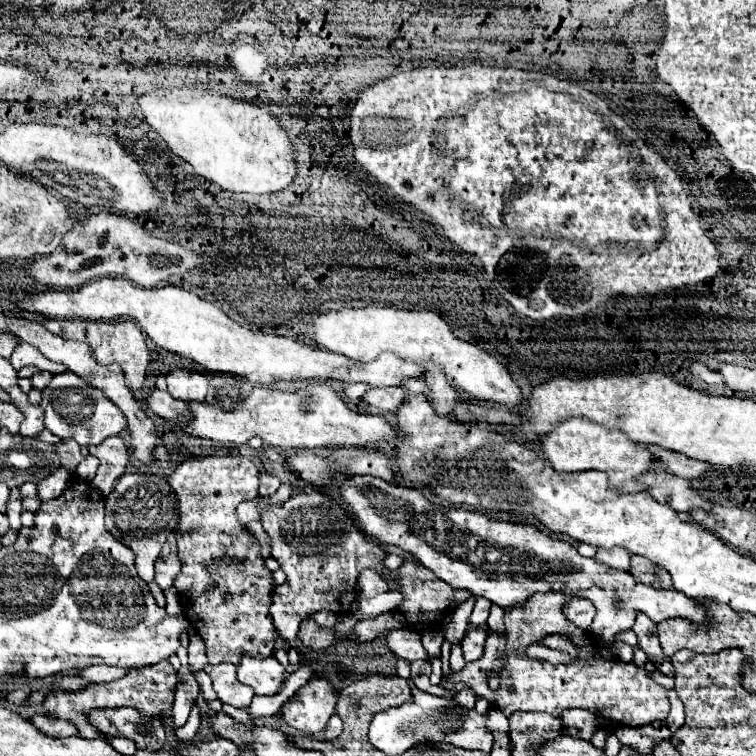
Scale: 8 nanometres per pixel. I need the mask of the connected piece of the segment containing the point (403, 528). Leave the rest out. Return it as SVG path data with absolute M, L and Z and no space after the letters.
M369 475L349 477L349 481L341 485L341 499L349 505L357 525L363 527L367 537L417 555L419 561L451 589L485 595L501 609L525 605L535 593L571 593L595 605L597 615L591 633L607 643L613 643L615 633L631 629L637 613L645 613L653 623L669 617L685 617L693 623L703 623L697 603L687 595L637 583L631 573L581 557L571 543L537 531L533 525L493 521L485 513L437 505L427 501L419 489L395 487Z

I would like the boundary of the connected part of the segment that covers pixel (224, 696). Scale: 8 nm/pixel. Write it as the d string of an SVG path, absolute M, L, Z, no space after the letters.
M219 663L219 665L205 665L203 671L211 677L213 689L217 691L217 697L221 703L229 703L233 707L245 709L251 705L253 699L253 689L245 687L243 683L237 681L235 675L235 665L233 663Z

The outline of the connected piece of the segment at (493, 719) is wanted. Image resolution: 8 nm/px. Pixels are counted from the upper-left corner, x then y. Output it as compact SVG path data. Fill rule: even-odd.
M491 709L489 711L489 727L493 727L493 731L497 731L497 735L507 735L509 721L503 715L499 715L497 709Z

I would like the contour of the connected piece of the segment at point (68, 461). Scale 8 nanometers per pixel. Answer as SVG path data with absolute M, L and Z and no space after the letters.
M63 439L63 441L59 441L55 447L57 447L57 457L61 459L61 465L63 465L65 469L69 469L71 473L75 473L77 465L83 461L81 447L79 447L77 443L73 443L73 439L71 439L71 441Z

